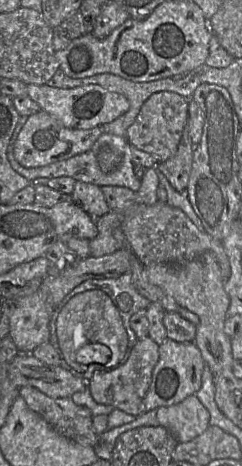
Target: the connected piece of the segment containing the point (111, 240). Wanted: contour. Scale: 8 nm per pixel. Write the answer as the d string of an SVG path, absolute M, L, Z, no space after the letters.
M111 210L95 219L98 234L89 242L90 256L103 256L127 246L126 237L121 230L121 213Z

